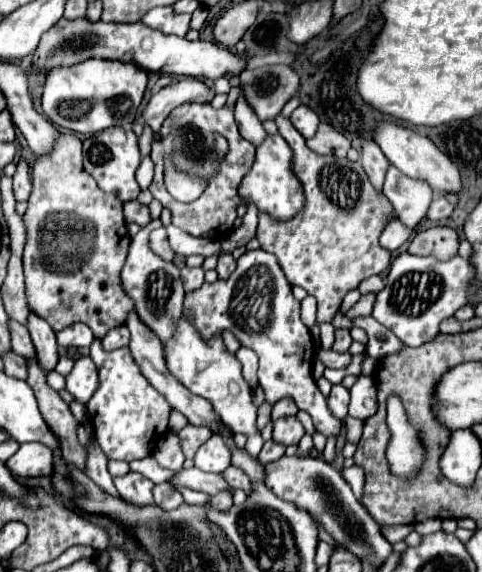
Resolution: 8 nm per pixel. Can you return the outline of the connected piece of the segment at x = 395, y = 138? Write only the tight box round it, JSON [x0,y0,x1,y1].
[374,123,462,195]

